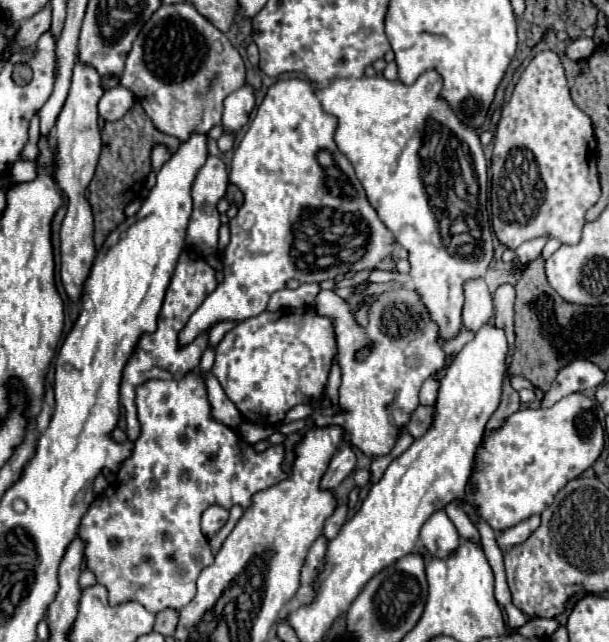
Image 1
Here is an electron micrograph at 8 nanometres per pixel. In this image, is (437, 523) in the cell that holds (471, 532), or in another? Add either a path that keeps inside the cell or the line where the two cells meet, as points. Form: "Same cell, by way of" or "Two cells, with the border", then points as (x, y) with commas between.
Two cells, with the border (445, 510), (445, 513), (447, 513), (449, 519), (451, 519), (451, 521), (453, 522), (453, 525), (455, 525), (461, 540)

